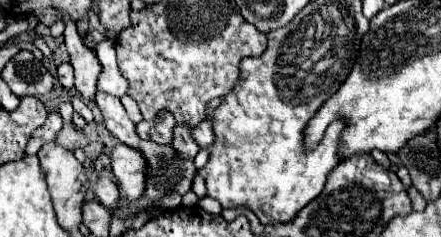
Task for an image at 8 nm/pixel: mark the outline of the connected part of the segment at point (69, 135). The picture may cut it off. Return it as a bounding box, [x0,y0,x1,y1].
[55,103,91,151]

